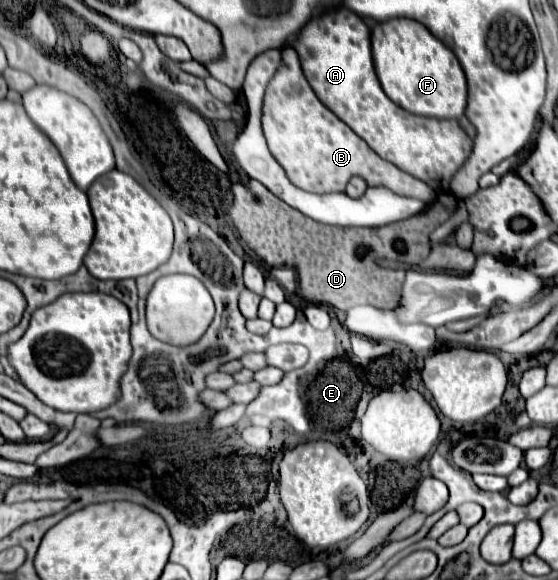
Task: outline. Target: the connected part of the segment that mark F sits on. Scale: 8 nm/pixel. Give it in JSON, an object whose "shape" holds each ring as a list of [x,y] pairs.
{"shape":[[[393,18],[371,30],[371,50],[383,92],[411,114],[431,118],[461,118],[467,104],[467,82],[461,64],[441,40],[421,22]]]}

